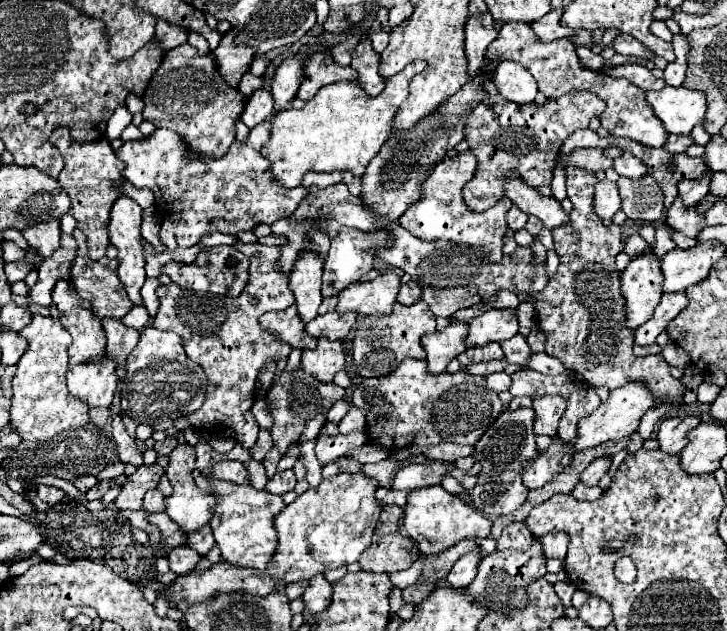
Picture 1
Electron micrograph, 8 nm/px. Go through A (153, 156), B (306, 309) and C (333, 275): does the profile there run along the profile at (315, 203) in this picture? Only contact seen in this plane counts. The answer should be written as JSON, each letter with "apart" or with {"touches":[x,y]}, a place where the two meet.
{"A":{"touches":[299,202]},"B":"apart","C":{"touches":[355,228]}}

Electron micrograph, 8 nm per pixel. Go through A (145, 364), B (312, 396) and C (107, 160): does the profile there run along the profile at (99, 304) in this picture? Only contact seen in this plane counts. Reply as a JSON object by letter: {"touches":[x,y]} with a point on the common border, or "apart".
{"A":"apart","B":"apart","C":{"touches":[87,246]}}

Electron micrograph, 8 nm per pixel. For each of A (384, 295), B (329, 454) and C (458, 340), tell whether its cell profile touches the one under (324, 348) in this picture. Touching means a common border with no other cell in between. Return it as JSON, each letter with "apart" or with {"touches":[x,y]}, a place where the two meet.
{"A":"apart","B":"apart","C":"apart"}

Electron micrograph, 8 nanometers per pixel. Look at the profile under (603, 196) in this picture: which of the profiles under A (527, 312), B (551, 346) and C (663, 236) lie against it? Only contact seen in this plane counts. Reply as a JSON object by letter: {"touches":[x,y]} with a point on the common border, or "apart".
{"A":"apart","B":{"touches":[592,202]},"C":"apart"}

